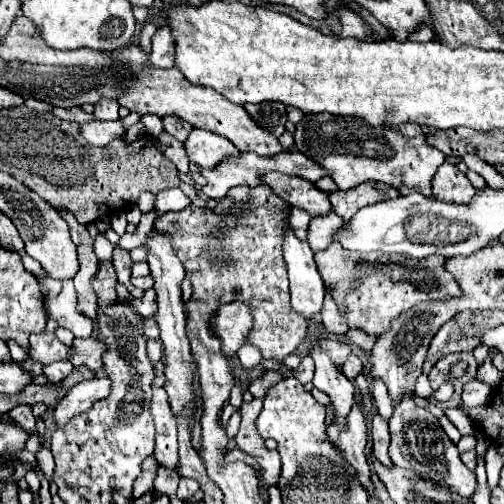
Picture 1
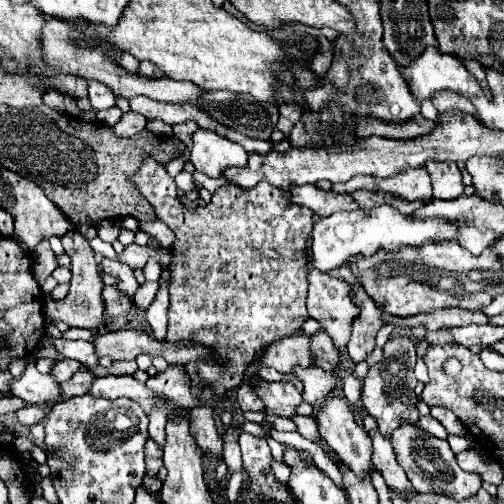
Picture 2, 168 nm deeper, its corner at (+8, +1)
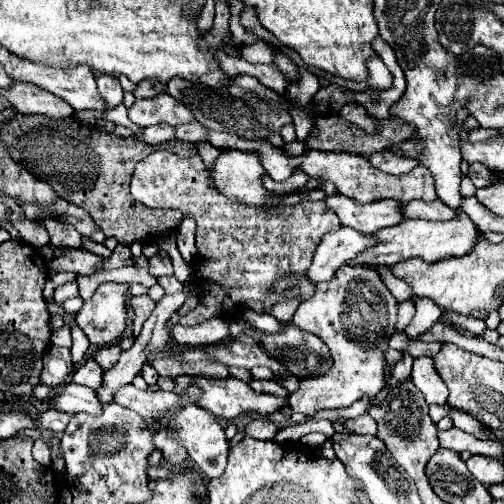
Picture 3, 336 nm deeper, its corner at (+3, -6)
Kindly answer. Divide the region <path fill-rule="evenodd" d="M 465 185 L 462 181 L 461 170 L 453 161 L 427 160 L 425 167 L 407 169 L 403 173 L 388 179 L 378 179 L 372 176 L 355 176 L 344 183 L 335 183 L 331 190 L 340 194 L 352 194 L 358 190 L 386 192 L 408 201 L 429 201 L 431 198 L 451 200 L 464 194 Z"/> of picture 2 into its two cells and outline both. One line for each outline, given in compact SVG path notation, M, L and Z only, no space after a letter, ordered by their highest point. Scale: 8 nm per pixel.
M427 160L425 169L431 178L433 198L451 200L464 194L465 185L456 162Z
M425 167L410 168L384 180L372 176L355 176L350 181L333 184L331 190L340 194L352 194L358 190L386 192L408 201L427 202L433 198L431 178Z

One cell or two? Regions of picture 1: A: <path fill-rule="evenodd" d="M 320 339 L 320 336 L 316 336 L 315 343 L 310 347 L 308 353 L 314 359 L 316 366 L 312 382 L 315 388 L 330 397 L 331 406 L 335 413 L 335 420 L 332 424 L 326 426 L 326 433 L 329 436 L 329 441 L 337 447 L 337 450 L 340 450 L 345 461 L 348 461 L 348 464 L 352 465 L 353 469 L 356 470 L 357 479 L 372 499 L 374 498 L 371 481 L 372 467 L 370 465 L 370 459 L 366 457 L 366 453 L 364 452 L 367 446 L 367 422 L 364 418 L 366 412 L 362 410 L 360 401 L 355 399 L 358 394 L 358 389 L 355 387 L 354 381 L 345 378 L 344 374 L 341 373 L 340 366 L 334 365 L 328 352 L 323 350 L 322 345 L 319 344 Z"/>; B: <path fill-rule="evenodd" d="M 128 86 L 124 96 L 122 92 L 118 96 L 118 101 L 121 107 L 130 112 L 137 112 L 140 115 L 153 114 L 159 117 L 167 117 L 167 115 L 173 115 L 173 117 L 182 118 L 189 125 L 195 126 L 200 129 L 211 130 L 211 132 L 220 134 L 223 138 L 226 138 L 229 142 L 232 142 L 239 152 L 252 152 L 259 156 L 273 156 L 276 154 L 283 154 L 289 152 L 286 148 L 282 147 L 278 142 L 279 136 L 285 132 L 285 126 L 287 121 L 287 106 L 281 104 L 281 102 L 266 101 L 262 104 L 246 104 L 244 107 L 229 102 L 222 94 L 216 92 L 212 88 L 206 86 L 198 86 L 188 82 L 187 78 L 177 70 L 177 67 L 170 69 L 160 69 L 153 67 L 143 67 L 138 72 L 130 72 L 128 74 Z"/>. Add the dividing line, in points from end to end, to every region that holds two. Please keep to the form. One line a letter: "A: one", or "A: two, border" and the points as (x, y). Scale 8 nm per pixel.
A: two, border (356, 400), (347, 412), (346, 424), (344, 426), (341, 428), (335, 419)
B: two, border (244, 107), (245, 111), (257, 124), (276, 137)

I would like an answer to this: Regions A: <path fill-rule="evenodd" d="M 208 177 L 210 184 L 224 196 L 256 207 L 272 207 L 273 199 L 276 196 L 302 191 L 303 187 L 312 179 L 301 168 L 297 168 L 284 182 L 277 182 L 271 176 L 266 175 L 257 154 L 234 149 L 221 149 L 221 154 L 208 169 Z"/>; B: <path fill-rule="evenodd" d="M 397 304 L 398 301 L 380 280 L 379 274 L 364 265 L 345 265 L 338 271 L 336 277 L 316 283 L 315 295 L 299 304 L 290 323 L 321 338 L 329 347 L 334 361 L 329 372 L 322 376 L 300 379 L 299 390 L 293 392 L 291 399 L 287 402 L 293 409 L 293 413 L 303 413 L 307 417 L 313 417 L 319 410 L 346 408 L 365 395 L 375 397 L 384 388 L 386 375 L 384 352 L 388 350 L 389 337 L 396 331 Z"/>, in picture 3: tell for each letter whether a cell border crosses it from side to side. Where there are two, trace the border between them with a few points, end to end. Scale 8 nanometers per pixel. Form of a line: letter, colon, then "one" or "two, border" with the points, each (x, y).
A: two, border (265, 175), (260, 178), (260, 182), (268, 191), (274, 192), (277, 195)
B: one

